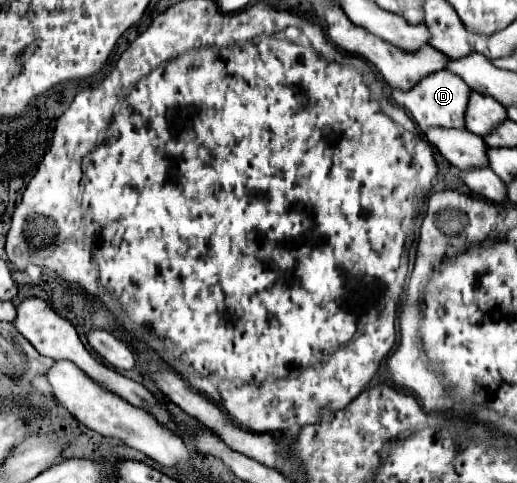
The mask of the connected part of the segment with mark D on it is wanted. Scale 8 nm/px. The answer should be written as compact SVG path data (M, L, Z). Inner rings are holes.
M441 70L435 72L427 78L423 78L415 88L403 92L403 90L393 90L393 100L405 108L413 120L417 122L417 126L421 128L421 132L427 132L429 128L465 128L465 110L467 110L467 96L473 90L463 82L461 76L455 76L453 72Z

